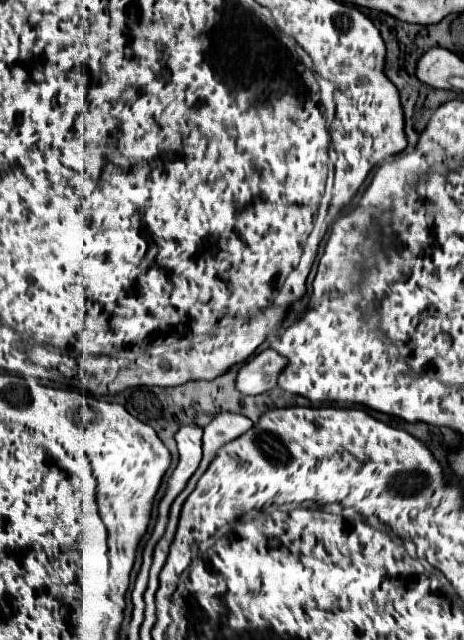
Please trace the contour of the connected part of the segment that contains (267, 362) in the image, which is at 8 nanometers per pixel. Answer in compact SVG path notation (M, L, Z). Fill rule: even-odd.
M264 349L248 363L242 365L236 387L244 395L260 395L276 387L278 373L286 367L286 357L276 353L274 349Z

